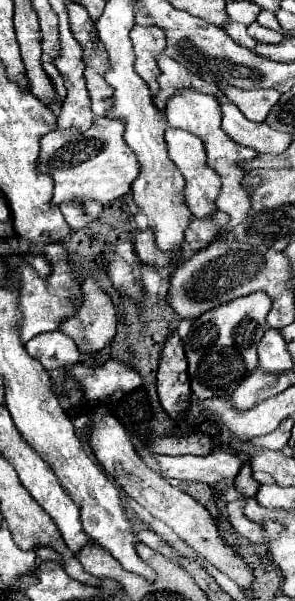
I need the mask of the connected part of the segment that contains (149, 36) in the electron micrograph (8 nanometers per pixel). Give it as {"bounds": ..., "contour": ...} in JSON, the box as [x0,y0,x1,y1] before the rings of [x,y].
{"bounds":[131,25,165,97],"contour":[[[135,25],[131,29],[131,41],[135,49],[135,71],[149,85],[151,97],[155,97],[159,93],[159,67],[155,63],[155,55],[165,49],[165,33],[157,27]]]}

